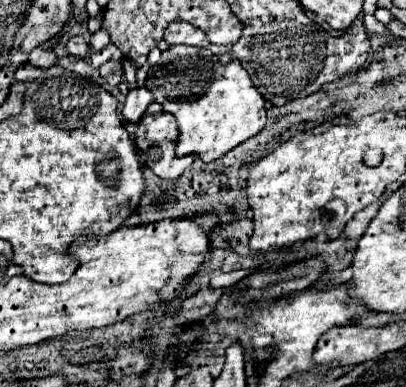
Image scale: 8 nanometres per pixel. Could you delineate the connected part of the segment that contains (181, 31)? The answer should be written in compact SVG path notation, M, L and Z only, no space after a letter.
M187 21L169 23L169 27L165 29L165 41L171 45L179 45L179 43L195 45L195 47L207 47L209 45L209 39L205 37L205 33Z

